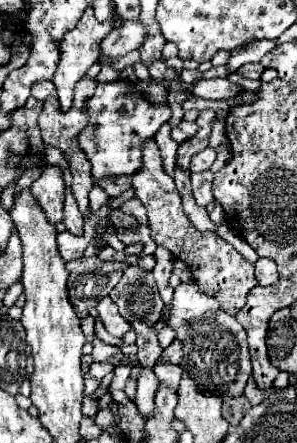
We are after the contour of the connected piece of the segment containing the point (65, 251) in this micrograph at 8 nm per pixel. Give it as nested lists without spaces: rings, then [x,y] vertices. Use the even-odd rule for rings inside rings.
[[[104,204],[100,210],[92,212],[90,217],[85,220],[84,233],[82,236],[74,236],[70,232],[60,232],[58,234],[58,252],[60,256],[68,262],[68,260],[76,260],[84,254],[86,246],[94,240],[94,225],[96,222],[108,216],[112,212],[112,208],[108,204]]]

